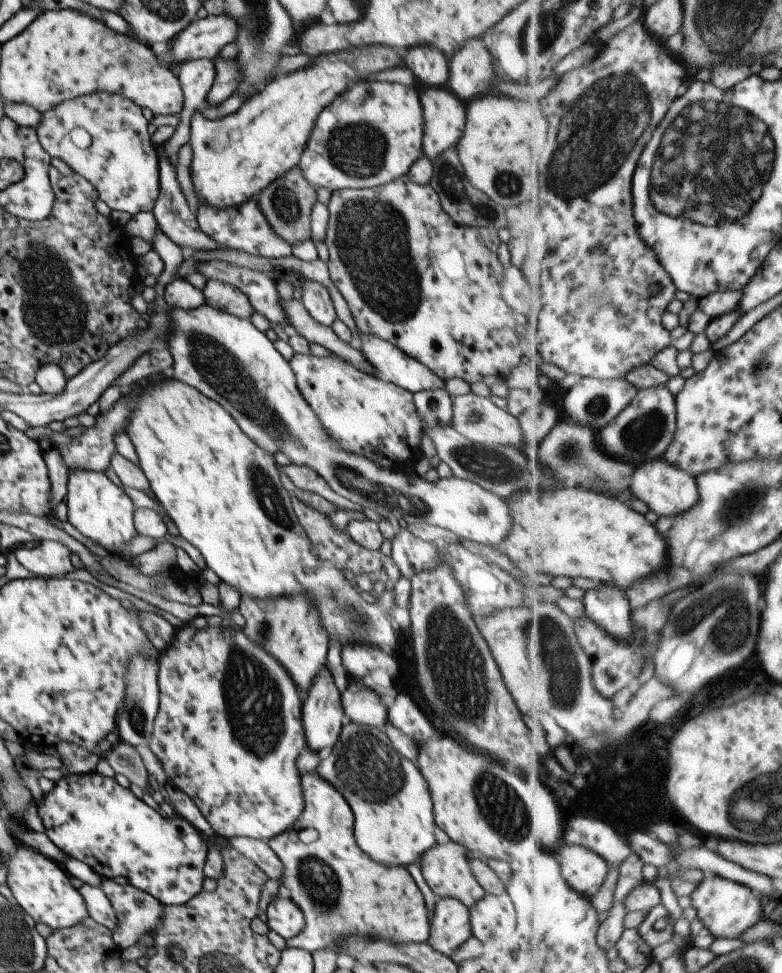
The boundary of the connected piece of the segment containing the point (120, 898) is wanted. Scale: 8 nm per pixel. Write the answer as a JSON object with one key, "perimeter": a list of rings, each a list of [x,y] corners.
{"perimeter":[[[101,879],[101,892],[111,903],[116,918],[112,930],[112,941],[120,949],[133,946],[143,935],[151,934],[161,924],[165,905],[161,904],[156,898],[129,883],[117,884],[117,882],[113,882],[113,879]]]}

